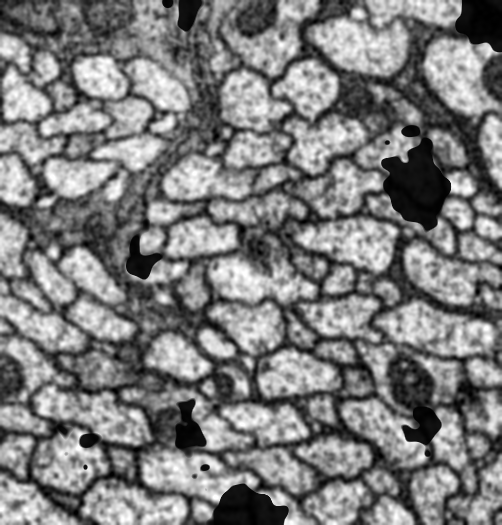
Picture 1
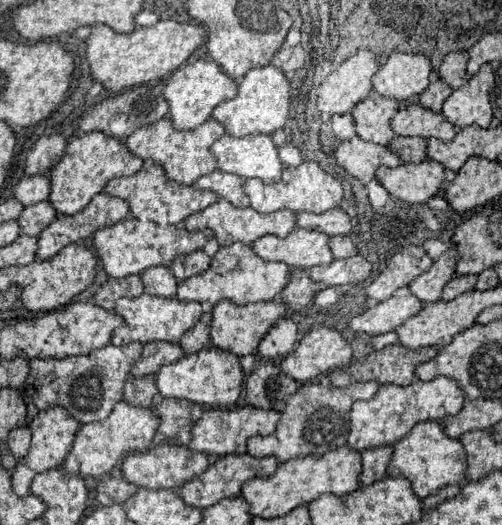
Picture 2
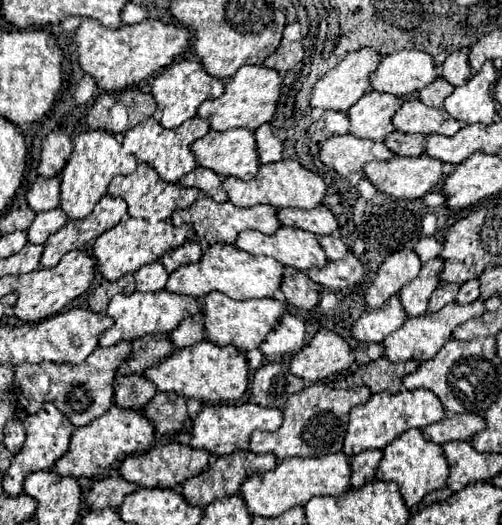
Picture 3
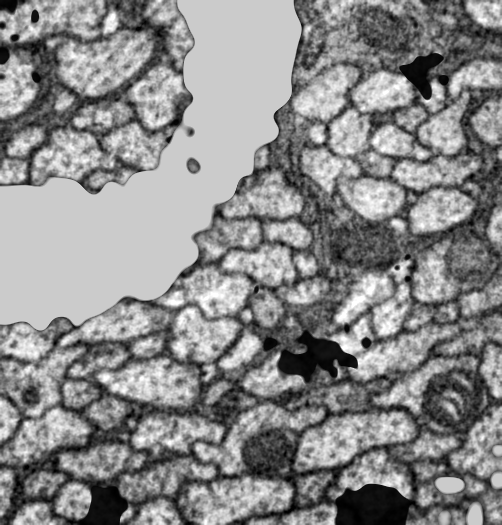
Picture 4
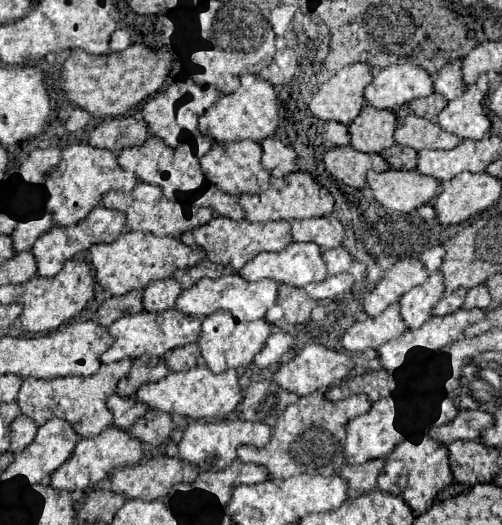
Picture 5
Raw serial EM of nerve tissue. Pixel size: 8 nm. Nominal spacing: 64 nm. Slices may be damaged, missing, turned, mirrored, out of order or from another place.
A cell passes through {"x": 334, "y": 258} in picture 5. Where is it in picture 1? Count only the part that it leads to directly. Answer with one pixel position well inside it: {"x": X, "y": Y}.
{"x": 150, "y": 238}

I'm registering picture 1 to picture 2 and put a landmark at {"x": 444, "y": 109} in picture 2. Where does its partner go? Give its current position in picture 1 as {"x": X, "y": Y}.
{"x": 55, "y": 107}

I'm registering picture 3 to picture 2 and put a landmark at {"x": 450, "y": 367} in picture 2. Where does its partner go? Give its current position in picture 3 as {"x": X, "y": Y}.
{"x": 436, "y": 380}

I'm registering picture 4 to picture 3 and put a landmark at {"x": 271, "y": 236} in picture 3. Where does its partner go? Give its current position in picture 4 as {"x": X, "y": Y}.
{"x": 257, "y": 251}

